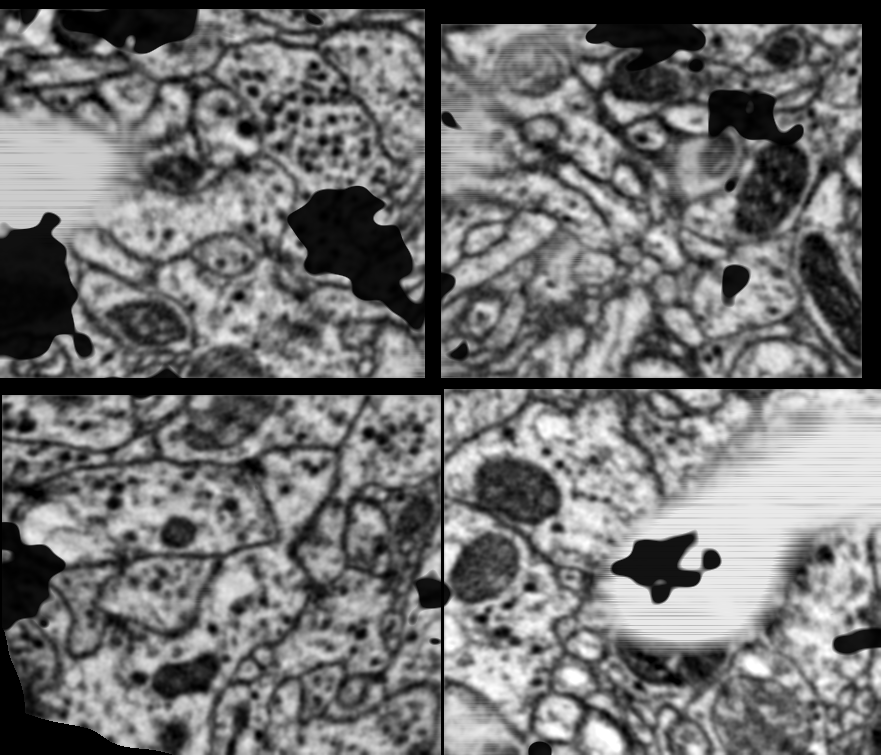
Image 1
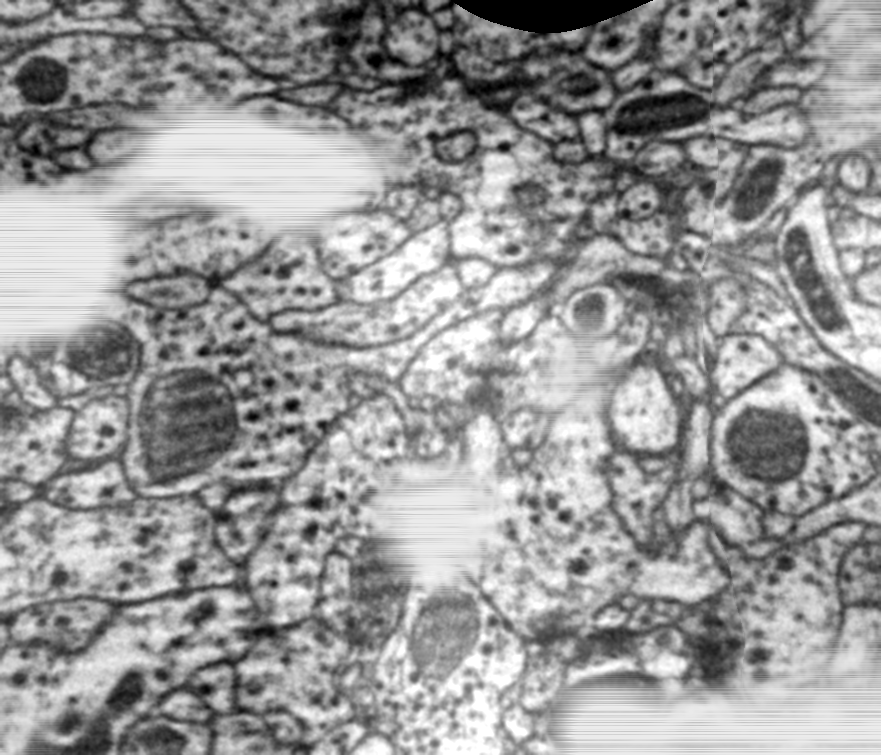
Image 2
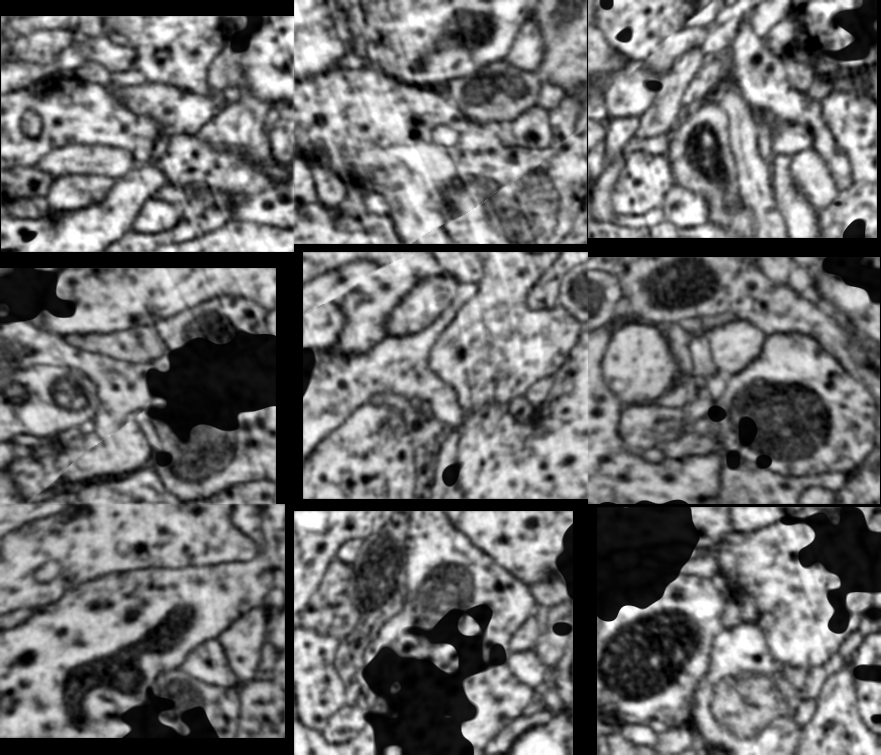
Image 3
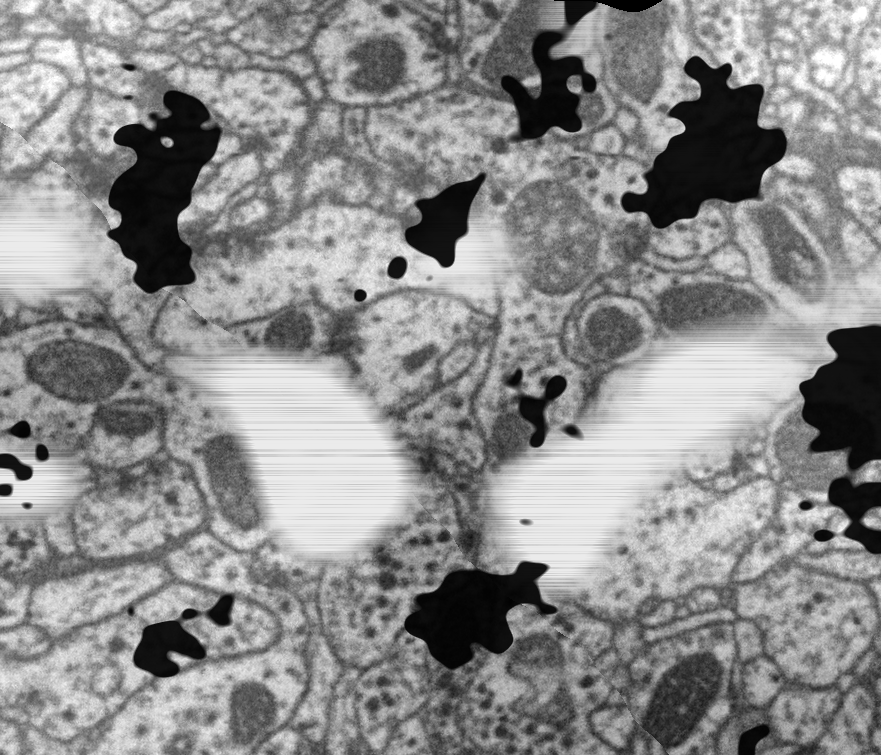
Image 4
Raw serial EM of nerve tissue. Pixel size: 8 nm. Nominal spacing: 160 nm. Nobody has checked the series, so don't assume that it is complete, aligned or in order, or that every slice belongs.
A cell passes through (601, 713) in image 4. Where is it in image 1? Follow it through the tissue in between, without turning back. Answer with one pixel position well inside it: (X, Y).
(586, 647)

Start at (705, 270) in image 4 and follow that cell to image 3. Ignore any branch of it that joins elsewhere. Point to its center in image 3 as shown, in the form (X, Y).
(665, 282)

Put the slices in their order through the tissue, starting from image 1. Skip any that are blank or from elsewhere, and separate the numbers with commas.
1, 2, 3, 4

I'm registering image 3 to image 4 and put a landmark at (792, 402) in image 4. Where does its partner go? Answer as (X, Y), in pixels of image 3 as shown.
(743, 366)

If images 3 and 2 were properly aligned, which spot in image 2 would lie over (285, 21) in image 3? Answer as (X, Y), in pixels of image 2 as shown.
(390, 0)

